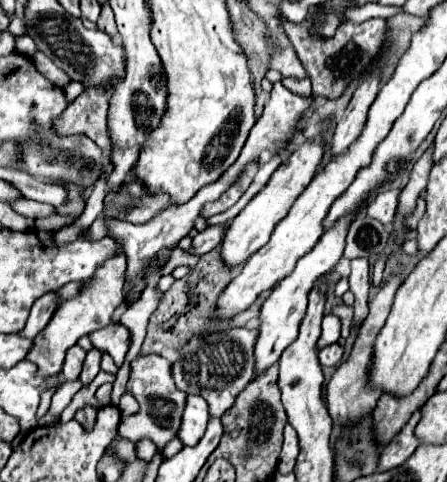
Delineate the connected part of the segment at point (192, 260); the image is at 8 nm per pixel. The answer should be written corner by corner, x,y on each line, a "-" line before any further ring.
177,247
173,250
170,259
160,273
160,276
172,273
172,271
179,266
194,267
199,259
200,256
191,255
186,250

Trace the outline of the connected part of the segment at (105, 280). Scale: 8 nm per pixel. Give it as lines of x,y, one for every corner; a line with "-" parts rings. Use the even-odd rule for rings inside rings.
114,238
118,244
116,254
98,268
98,274
94,274
86,284
82,284
82,292
78,296
66,300
66,304
60,304
48,326
34,338
34,348
28,354
28,360
38,366
38,374
44,378
54,376
62,370
62,360
66,358
68,348
72,348
80,336
86,336
94,330
106,328
110,324
112,312
124,302
124,272
126,272
126,254
122,252
122,240

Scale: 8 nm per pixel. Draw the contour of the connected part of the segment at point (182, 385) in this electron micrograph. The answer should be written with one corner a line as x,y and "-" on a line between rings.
232,328
222,332
210,332
196,336
186,348
180,348
180,358
172,364
172,376
178,390
186,394
198,394
208,402
210,416
222,416
234,406
236,396
254,380
254,340
258,330

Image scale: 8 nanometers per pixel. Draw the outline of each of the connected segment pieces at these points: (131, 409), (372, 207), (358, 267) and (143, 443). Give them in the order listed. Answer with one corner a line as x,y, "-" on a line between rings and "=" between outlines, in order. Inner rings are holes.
128,392
122,396
122,400
120,400
120,406
118,406
118,408
120,408
120,414
122,414
122,416
138,414
138,410
140,410
140,408
138,408
136,398
134,398
132,394
128,394
=
390,188
388,192
380,192
368,206
366,206
366,214
382,224
390,224
396,216
396,208
398,208
398,188
=
356,258
352,262
352,272
350,272
348,280
350,280
350,292
356,296
354,320
352,320
352,330
356,330
368,312
370,276
368,276
368,260
366,258
=
142,438
142,440
138,440
138,442
136,442
136,458
150,462
150,460
152,460
152,456
154,456
154,452
156,452
156,444
154,444
152,440

